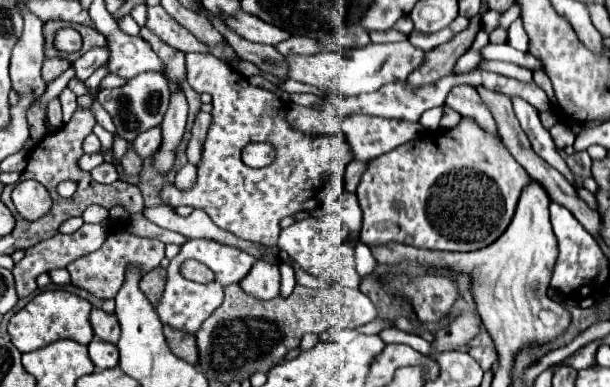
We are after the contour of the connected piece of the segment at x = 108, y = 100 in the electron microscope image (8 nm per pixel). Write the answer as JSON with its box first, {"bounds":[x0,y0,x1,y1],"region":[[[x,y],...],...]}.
{"bounds":[96,72,170,142],"region":[[[142,72],[136,78],[128,80],[120,88],[120,92],[100,90],[96,94],[96,100],[112,116],[118,136],[132,142],[140,132],[146,132],[146,130],[150,130],[150,128],[154,128],[154,126],[158,126],[162,122],[164,112],[168,110],[168,100],[170,100],[168,80],[166,80],[166,76],[162,72]]]}

